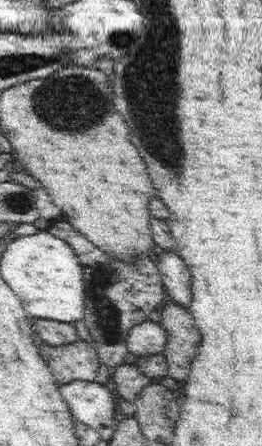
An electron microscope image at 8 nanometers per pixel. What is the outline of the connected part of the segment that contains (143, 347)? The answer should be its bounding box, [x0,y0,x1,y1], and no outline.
[127,321,169,356]

